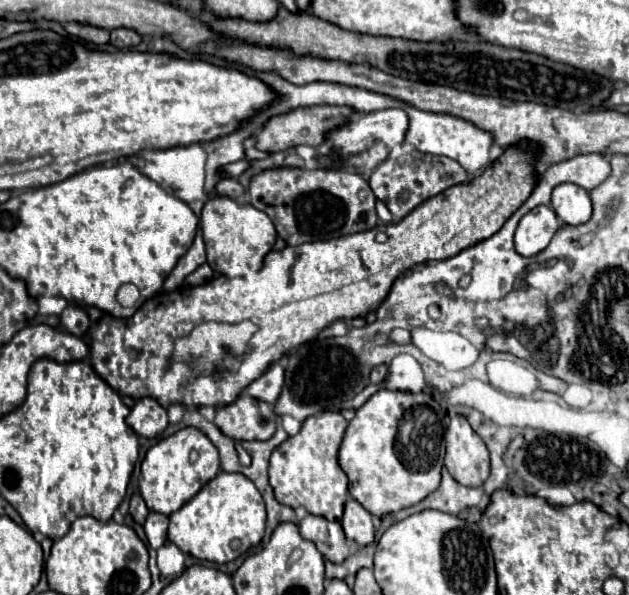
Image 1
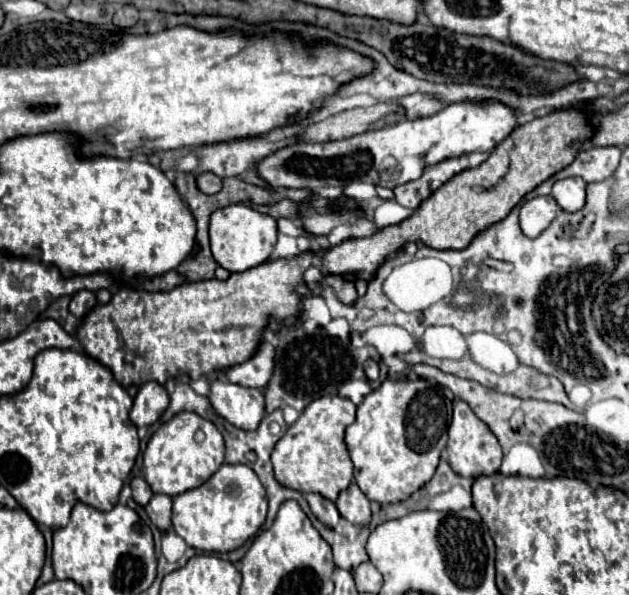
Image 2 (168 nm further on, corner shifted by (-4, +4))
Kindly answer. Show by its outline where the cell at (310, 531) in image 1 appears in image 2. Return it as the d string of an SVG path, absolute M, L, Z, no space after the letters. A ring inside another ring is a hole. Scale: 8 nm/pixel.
M315 492L305 494L305 498L307 498L313 514L315 514L323 524L327 524L329 528L335 528L335 526L337 526L341 514L339 514L337 506L335 506L331 500L325 500L321 494L315 494Z

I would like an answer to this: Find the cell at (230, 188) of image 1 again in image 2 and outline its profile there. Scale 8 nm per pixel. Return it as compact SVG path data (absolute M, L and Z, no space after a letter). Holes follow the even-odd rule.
M203 172L195 178L195 184L197 184L197 190L203 192L203 194L217 194L221 190L221 178L211 174L211 172Z

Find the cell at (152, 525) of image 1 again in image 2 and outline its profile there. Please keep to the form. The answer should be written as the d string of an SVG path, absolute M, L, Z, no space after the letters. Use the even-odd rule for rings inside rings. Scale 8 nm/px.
M155 494L145 506L145 512L159 530L171 528L171 498L167 494Z

